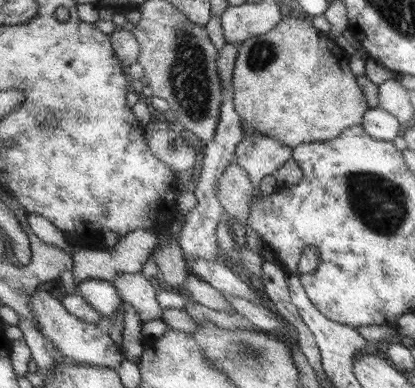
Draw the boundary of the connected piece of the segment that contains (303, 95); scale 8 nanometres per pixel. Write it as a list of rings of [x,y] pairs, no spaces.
[[[292,16],[281,20],[271,31],[246,39],[236,54],[230,97],[240,119],[260,134],[295,148],[305,143],[330,140],[343,129],[362,125],[370,106],[351,72],[350,56],[329,35],[317,30],[309,18]]]

